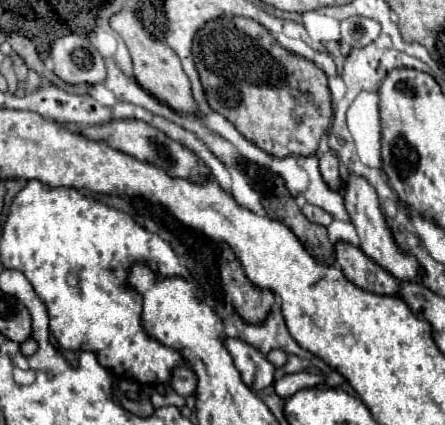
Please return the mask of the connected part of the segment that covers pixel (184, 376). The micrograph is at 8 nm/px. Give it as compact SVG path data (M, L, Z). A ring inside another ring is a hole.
M181 365L181 369L175 369L175 371L173 371L171 387L173 387L179 395L183 395L183 397L195 395L195 391L197 391L197 375L193 373L193 369Z

